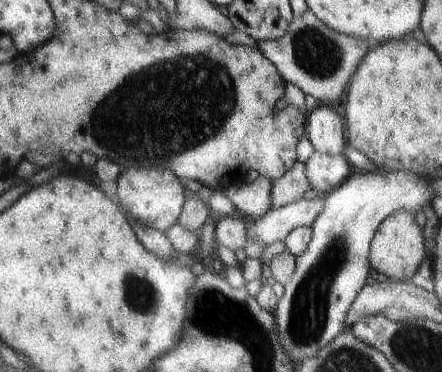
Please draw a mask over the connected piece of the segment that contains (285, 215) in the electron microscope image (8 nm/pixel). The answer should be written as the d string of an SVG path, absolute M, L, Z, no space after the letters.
M317 195L314 200L303 198L281 209L272 209L266 216L252 219L254 225L248 225L248 237L268 245L286 241L298 227L313 227L325 206L326 195Z

